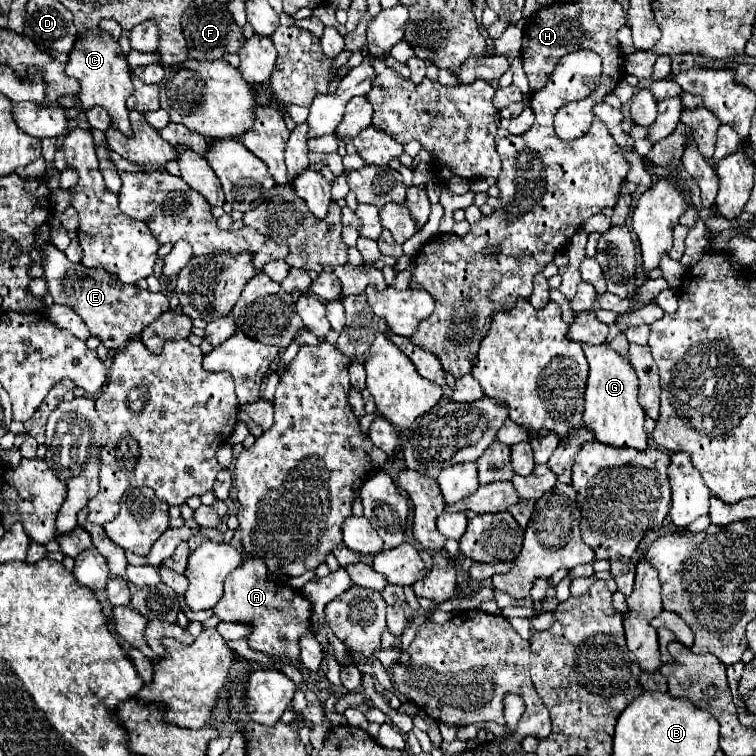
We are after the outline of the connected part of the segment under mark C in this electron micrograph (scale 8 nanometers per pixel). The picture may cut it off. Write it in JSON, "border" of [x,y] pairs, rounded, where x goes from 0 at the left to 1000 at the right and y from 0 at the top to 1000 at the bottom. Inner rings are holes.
{"border":[[[132,40],[114,42],[111,48],[103,48],[103,56],[101,56],[98,66],[93,69],[93,79],[87,85],[87,98],[101,103],[106,111],[103,135],[106,135],[108,146],[135,140],[146,153],[146,164],[151,169],[156,169],[164,180],[175,180],[167,132],[169,132],[169,127],[175,127],[177,114],[175,114],[167,77],[159,74],[156,56],[151,56],[143,45],[138,45]]]}

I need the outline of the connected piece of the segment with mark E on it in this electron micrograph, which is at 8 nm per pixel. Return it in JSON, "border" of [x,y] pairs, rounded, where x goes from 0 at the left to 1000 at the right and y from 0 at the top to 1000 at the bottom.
{"border":[[[61,323],[58,331],[58,368],[63,373],[66,392],[74,402],[93,405],[111,423],[119,437],[119,444],[132,447],[132,452],[146,463],[167,460],[175,450],[183,447],[183,442],[193,431],[198,431],[225,405],[220,389],[201,389],[198,384],[185,384],[183,378],[161,376],[153,362],[146,362],[138,354],[114,354],[111,349],[98,349],[71,323]]]}

